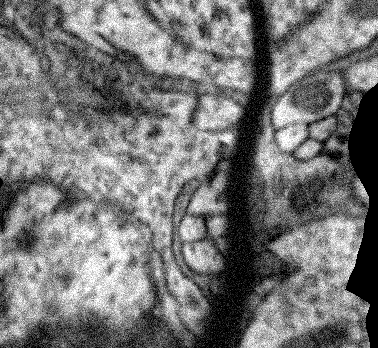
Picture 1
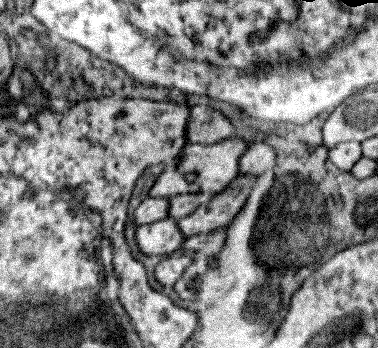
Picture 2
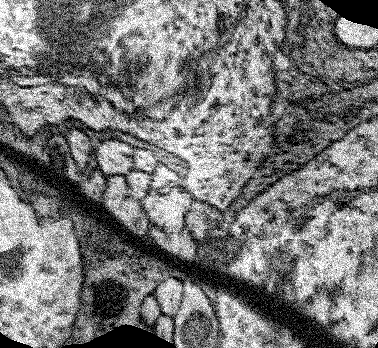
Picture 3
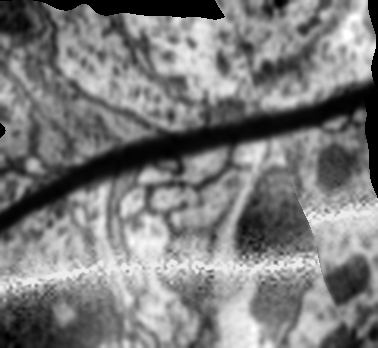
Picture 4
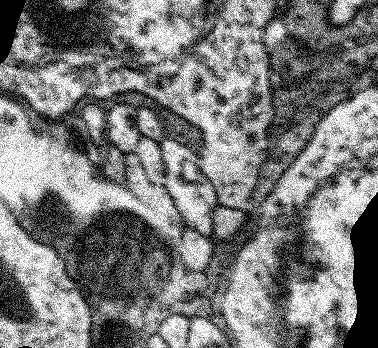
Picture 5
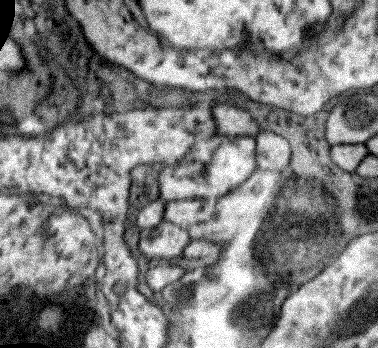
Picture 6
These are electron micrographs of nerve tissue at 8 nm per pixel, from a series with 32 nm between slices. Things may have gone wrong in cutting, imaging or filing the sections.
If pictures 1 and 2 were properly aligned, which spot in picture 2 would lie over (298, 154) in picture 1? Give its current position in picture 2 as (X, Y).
(353, 173)

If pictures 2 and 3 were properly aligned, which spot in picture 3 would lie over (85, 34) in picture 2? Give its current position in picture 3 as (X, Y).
(344, 149)

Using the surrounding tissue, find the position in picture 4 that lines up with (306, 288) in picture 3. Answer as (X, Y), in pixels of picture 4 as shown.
(229, 84)

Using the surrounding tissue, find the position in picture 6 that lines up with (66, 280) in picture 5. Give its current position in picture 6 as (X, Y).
(325, 273)

